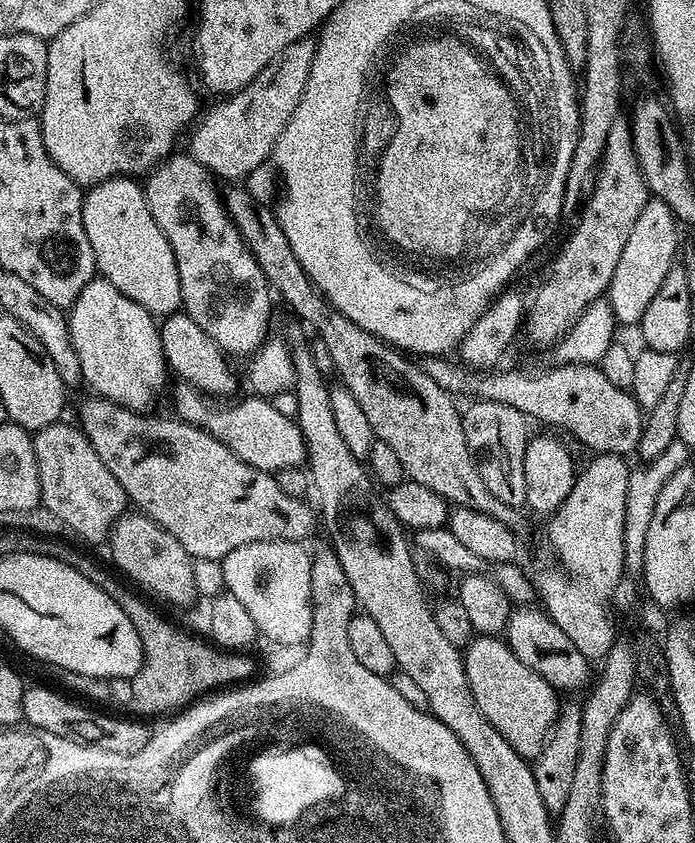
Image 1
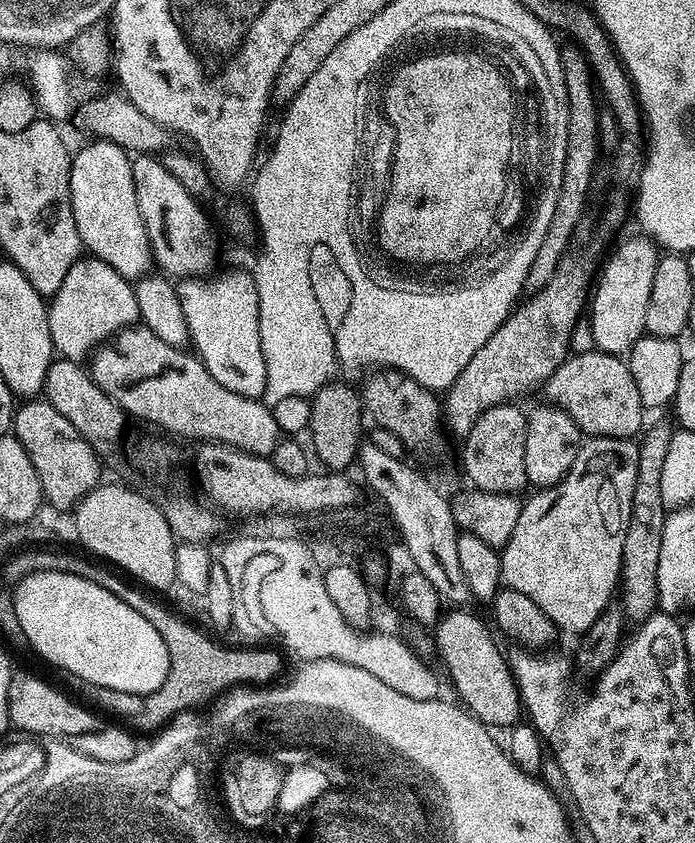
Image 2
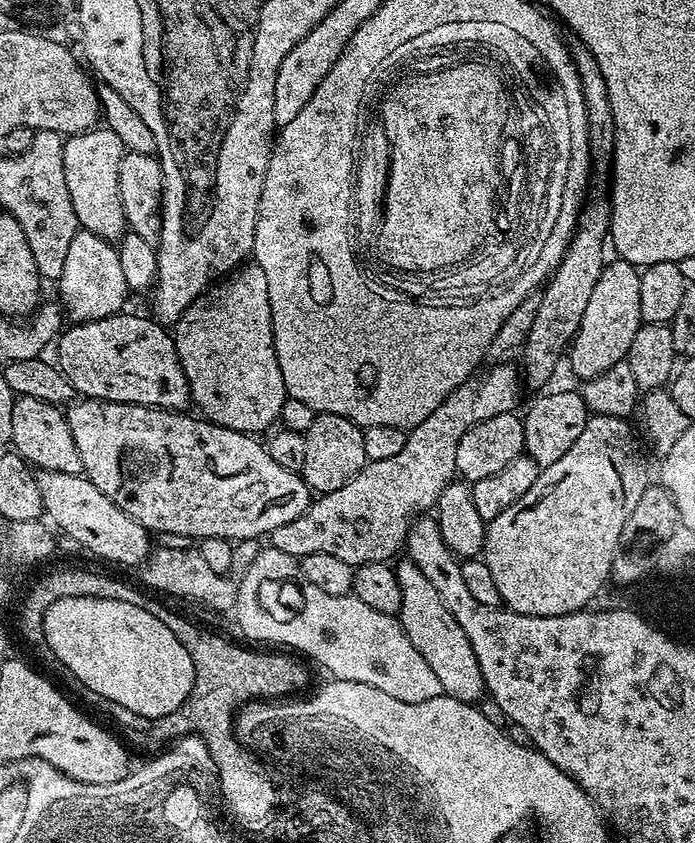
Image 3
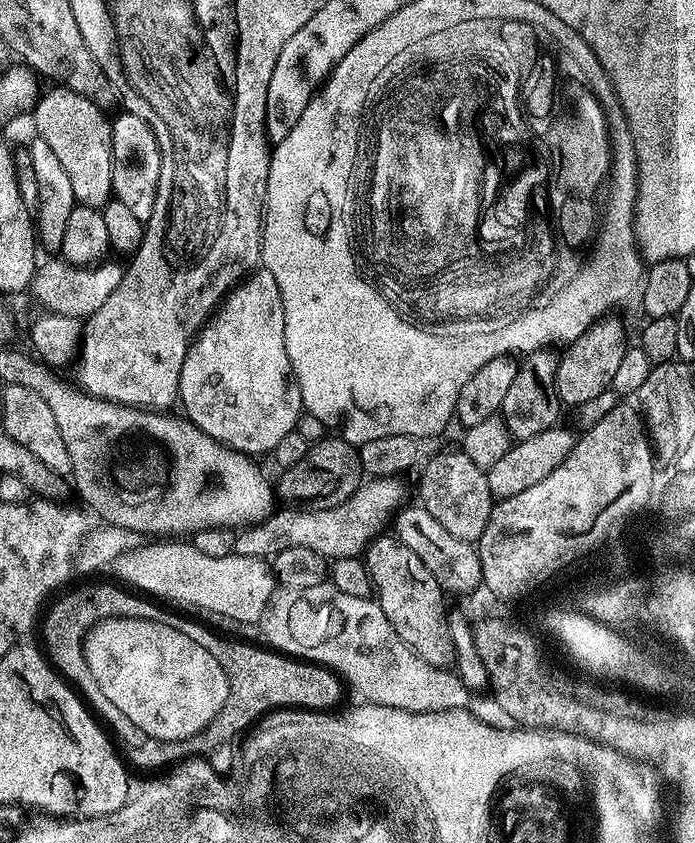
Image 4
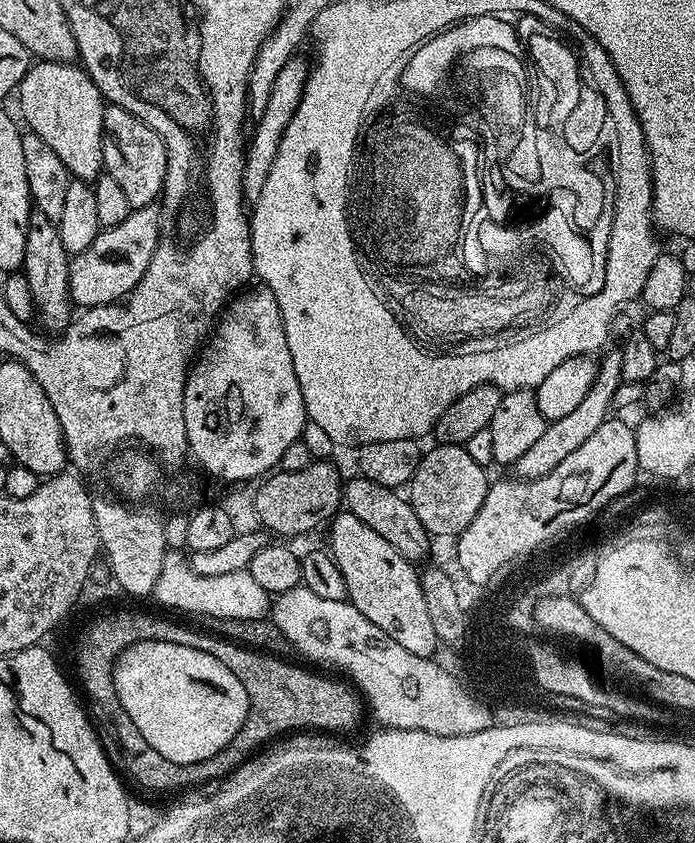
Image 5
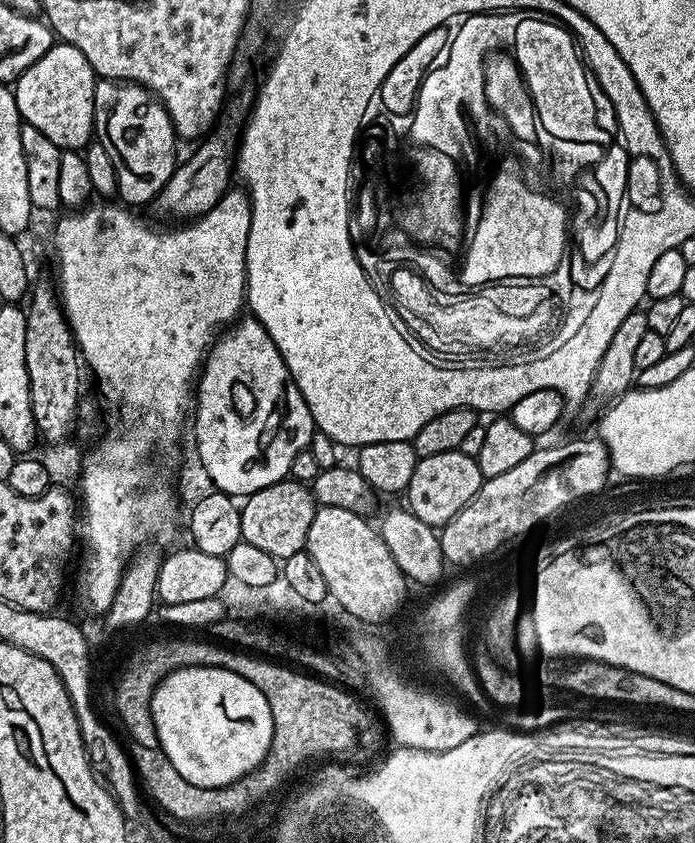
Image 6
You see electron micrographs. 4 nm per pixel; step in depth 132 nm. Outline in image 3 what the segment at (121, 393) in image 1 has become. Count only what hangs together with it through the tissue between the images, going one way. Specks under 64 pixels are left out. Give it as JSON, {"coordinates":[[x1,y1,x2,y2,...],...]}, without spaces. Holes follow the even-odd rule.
{"coordinates":[[78,230,74,234,74,242,70,242,58,288,65,296,65,300,62,300,63,311,72,322,101,320,117,315,123,309,120,307,123,306,124,299,129,299,130,296,126,278,122,275,119,251,109,241,98,238,98,234,83,230]]}

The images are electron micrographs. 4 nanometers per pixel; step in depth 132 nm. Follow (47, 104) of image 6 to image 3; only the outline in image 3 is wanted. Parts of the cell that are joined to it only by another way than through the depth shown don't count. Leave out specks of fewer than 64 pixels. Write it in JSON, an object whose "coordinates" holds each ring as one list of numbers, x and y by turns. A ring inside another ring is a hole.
{"coordinates":[[97,126,91,132,77,132,64,142,66,190,70,190,70,202,74,205,80,228,109,242,119,241,128,228,118,186,118,170,125,151,122,138,107,126]]}

